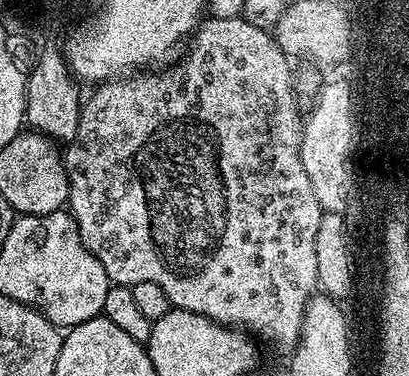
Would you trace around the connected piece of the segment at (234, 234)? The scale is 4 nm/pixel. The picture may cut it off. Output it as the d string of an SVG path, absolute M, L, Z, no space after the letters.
M207 17L194 31L189 45L186 62L175 61L169 68L159 69L162 70L159 74L134 72L129 76L119 76L91 89L94 91L91 92L90 98L88 94L82 104L76 136L64 150L66 175L70 185L68 213L74 217L80 240L84 240L92 256L96 256L96 260L104 264L104 272L108 272L113 285L131 287L144 284L144 280L150 281L151 284L160 284L171 307L196 312L222 326L249 332L259 339L267 338L272 345L279 346L280 349L286 350L285 352L293 351L302 335L306 306L319 289L316 234L320 232L320 220L324 211L320 200L316 200L312 180L308 180L308 172L304 172L302 163L304 114L303 111L298 111L298 94L294 91L291 59L286 51L279 48L278 41L269 29L247 22L243 17Z

